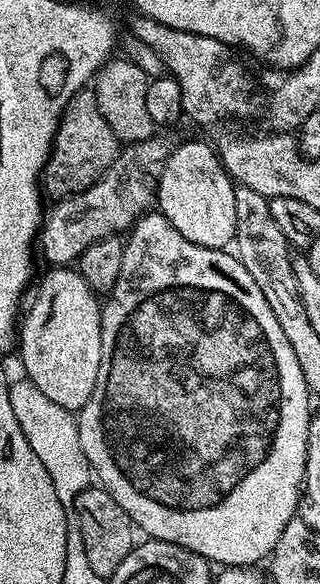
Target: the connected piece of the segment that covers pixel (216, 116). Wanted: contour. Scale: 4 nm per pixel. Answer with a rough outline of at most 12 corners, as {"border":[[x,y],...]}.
{"border":[[135,18],[194,123],[246,119],[258,95],[219,39]]}

